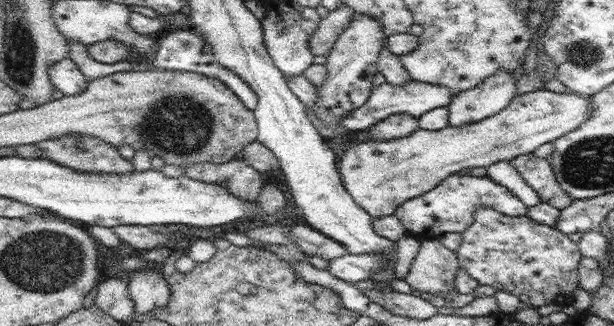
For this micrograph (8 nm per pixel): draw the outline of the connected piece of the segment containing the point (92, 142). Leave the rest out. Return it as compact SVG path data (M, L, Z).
M78 133L56 141L44 141L38 147L44 149L40 159L54 159L76 171L106 175L128 175L134 171L132 161L122 159L114 145L92 135Z

